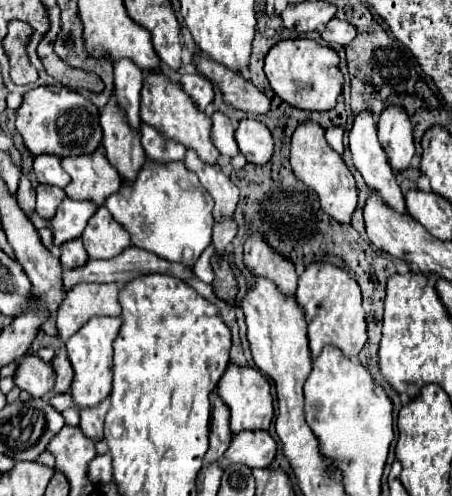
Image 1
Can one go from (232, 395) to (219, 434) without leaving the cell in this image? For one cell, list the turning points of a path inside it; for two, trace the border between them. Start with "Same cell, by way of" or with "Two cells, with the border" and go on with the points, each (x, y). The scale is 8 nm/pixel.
Two cells, with the border (215, 391), (230, 407), (229, 425), (233, 435)

